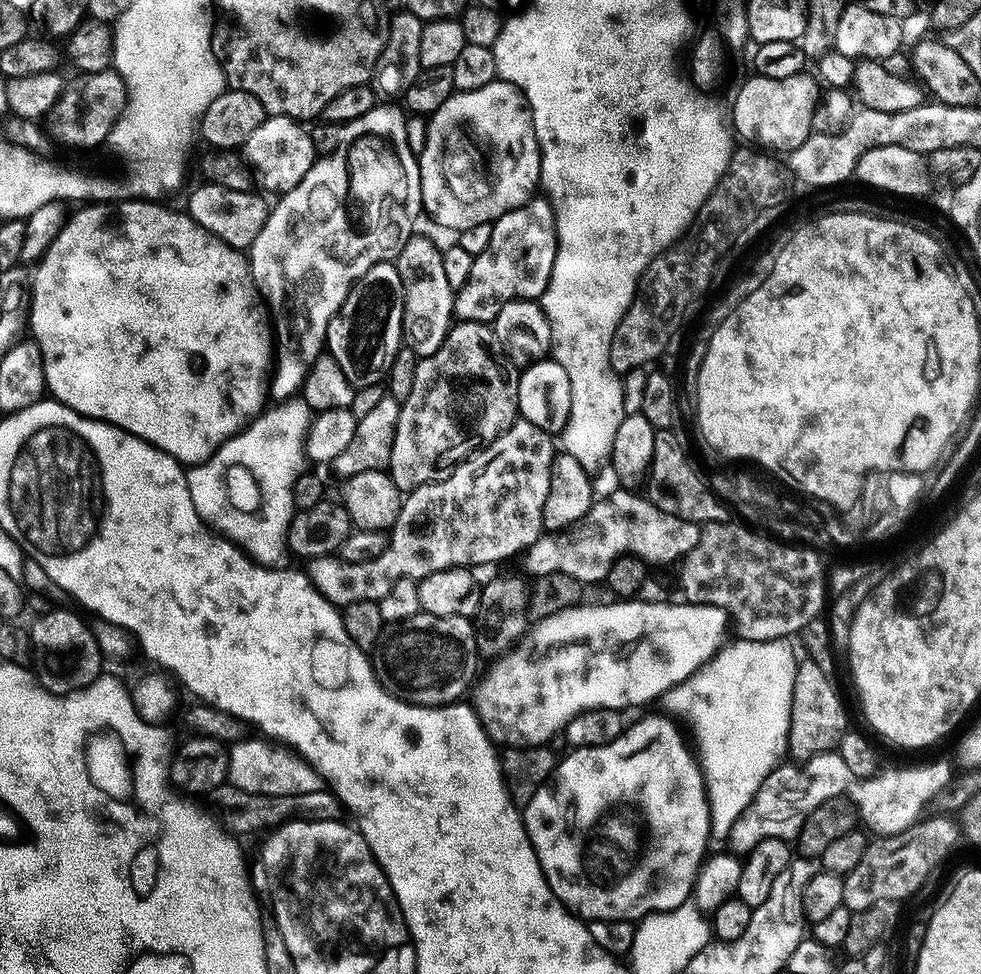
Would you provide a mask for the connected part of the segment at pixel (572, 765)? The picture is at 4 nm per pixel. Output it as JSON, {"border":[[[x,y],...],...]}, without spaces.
{"border":[[[644,716],[641,720],[636,720],[633,724],[629,723],[624,731],[619,735],[613,735],[611,738],[605,739],[603,744],[595,745],[592,748],[574,748],[567,754],[565,760],[561,759],[554,769],[554,775],[550,782],[546,782],[528,799],[527,804],[523,805],[522,815],[524,818],[524,825],[526,826],[526,834],[530,838],[530,842],[534,846],[534,854],[538,858],[538,862],[542,866],[542,874],[546,878],[546,882],[550,886],[550,890],[568,907],[569,912],[575,914],[579,919],[587,922],[589,920],[631,920],[639,922],[643,920],[649,913],[666,912],[674,910],[675,907],[682,906],[683,903],[689,902],[692,895],[692,883],[696,880],[696,872],[700,869],[700,865],[706,859],[706,853],[709,851],[710,845],[710,829],[708,818],[708,795],[704,790],[704,774],[700,771],[699,759],[694,755],[693,749],[684,741],[682,733],[676,729],[676,724],[672,720],[667,720],[664,716]]]}

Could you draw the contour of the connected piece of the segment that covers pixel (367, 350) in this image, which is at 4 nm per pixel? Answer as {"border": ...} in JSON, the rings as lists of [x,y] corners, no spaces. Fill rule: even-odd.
{"border":[[[389,262],[370,266],[362,278],[350,290],[346,302],[330,318],[327,355],[332,356],[346,382],[358,388],[375,388],[380,379],[392,368],[396,355],[402,352],[402,310],[404,291],[402,278],[398,278],[398,267]]]}

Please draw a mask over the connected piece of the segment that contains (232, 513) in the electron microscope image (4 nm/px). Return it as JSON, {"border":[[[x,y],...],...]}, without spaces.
{"border":[[[292,398],[283,403],[274,412],[265,411],[241,428],[235,436],[221,444],[208,460],[201,464],[193,464],[187,469],[190,502],[194,502],[194,510],[209,528],[217,531],[232,541],[241,552],[247,554],[258,564],[276,566],[286,556],[288,527],[297,511],[292,491],[295,482],[302,473],[300,467],[300,451],[302,448],[302,428],[300,432],[299,399]]]}

